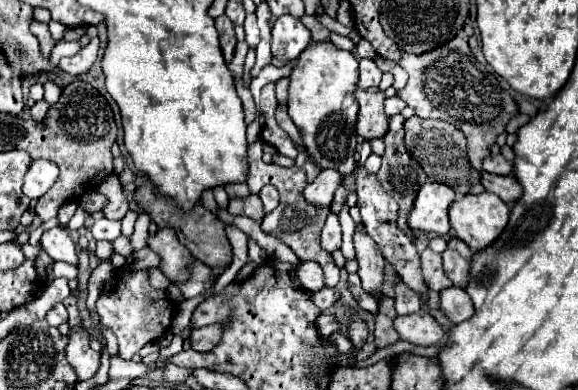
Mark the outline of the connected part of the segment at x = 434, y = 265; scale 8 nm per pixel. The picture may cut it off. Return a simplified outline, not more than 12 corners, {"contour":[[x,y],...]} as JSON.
{"contour":[[422,252],[422,274],[430,290],[452,286],[442,270],[442,256]]}

